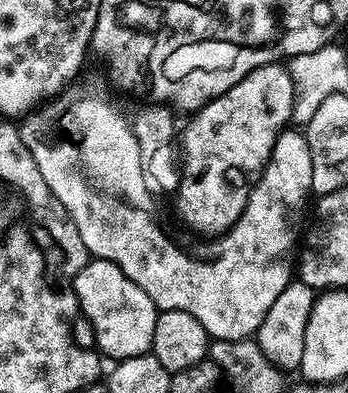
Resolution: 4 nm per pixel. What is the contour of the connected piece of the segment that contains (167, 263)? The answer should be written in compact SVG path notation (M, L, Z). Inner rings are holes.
M285 130L277 136L276 150L268 159L260 181L252 188L238 222L223 233L224 249L217 260L191 260L178 245L171 244L164 237L159 223L148 224L144 216L128 212L128 208L116 208L116 204L103 204L96 200L96 196L88 196L88 188L76 180L76 172L68 172L68 164L64 164L64 156L60 156L60 152L48 152L48 148L40 148L36 140L24 140L24 144L32 144L32 148L36 148L34 162L38 162L38 170L42 170L42 178L46 178L46 186L50 186L54 198L62 202L74 226L78 226L78 234L82 234L89 257L114 262L130 282L142 286L142 290L150 294L160 312L182 310L186 314L194 314L212 340L246 340L255 337L262 318L266 318L266 310L274 306L274 298L286 290L294 276L292 251L296 248L296 227L300 224L304 199L312 192L312 163L307 138L299 131L292 131L296 130Z

